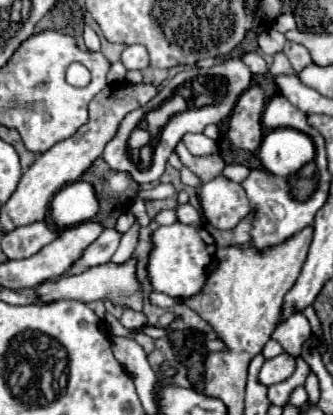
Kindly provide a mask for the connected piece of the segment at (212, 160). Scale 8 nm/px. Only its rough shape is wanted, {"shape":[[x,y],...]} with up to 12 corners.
{"shape":[[178,143],[174,151],[200,185],[212,181],[226,165],[220,155],[192,155]]}

